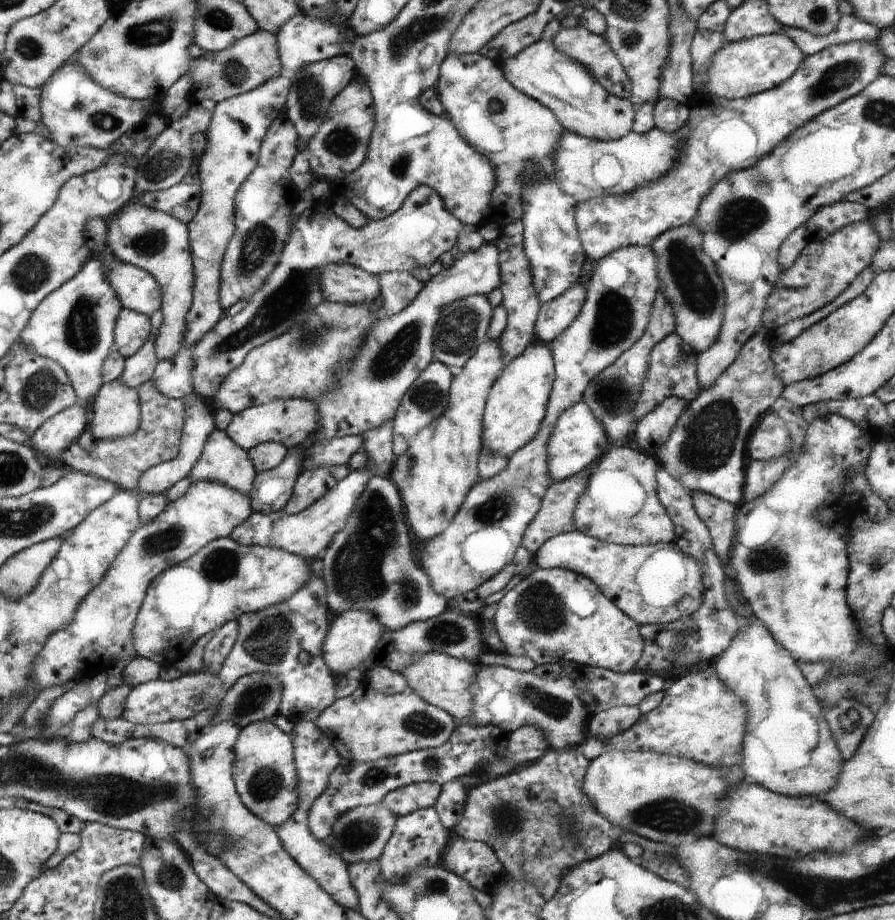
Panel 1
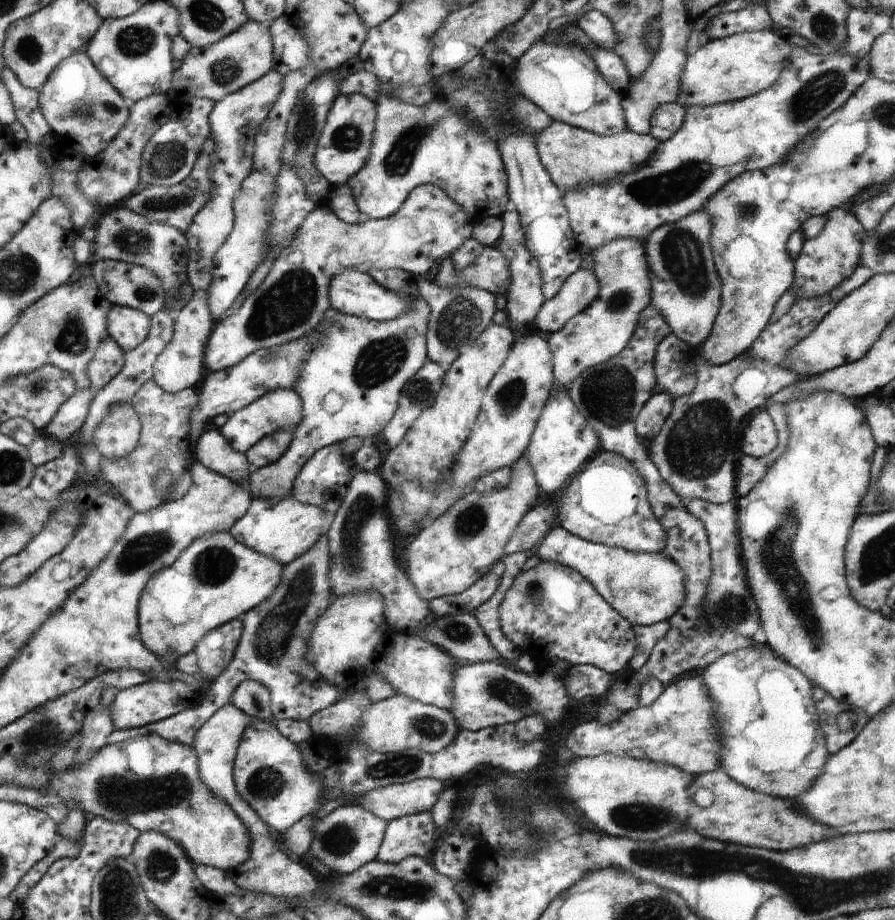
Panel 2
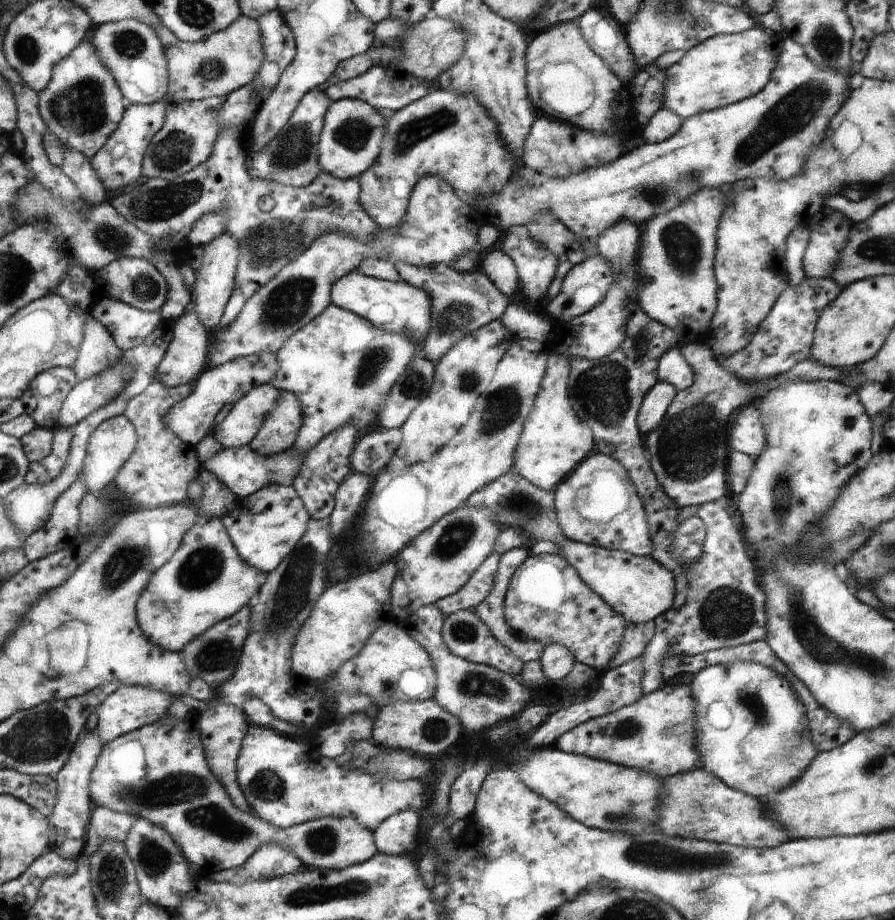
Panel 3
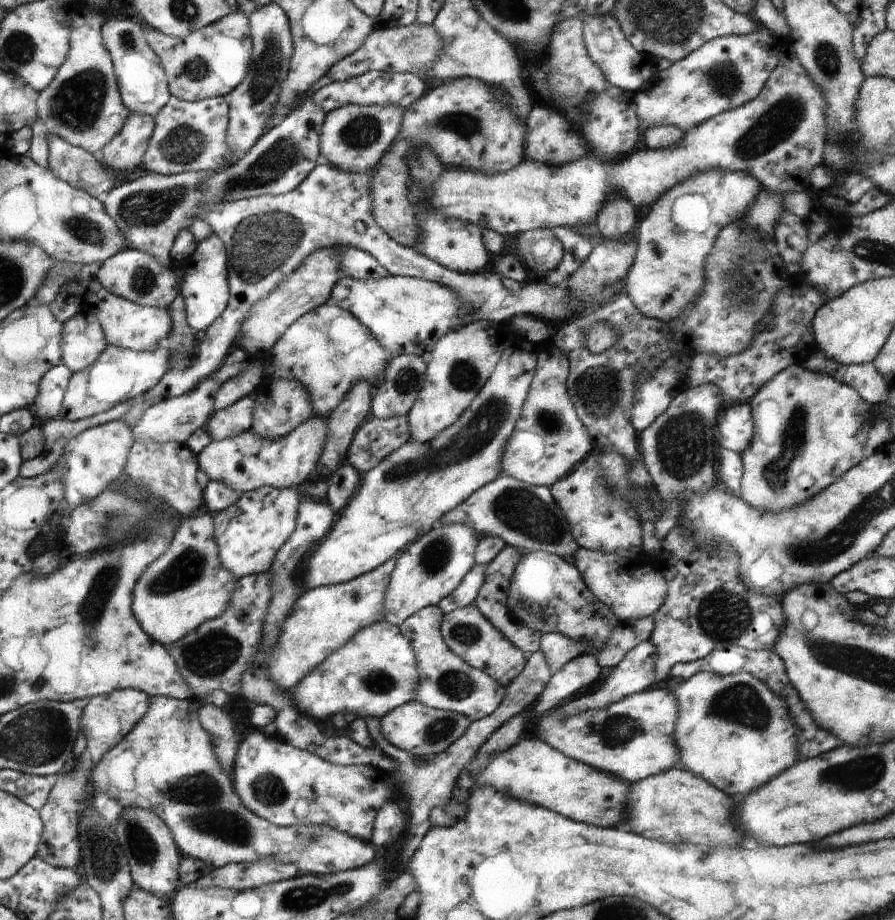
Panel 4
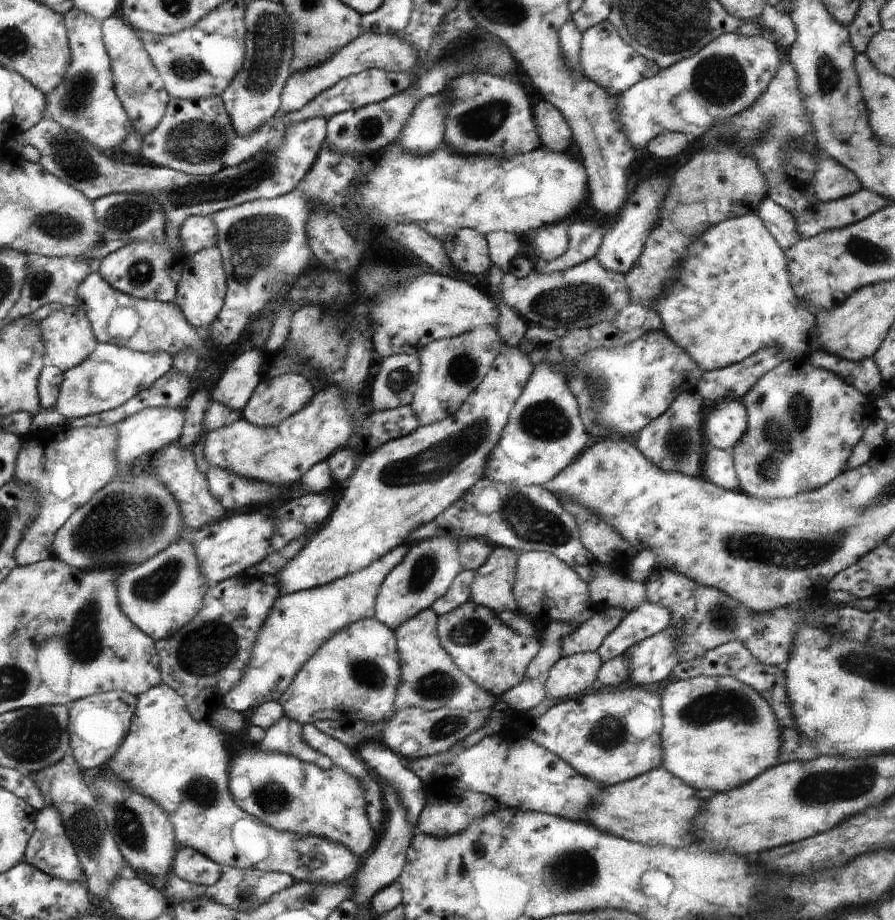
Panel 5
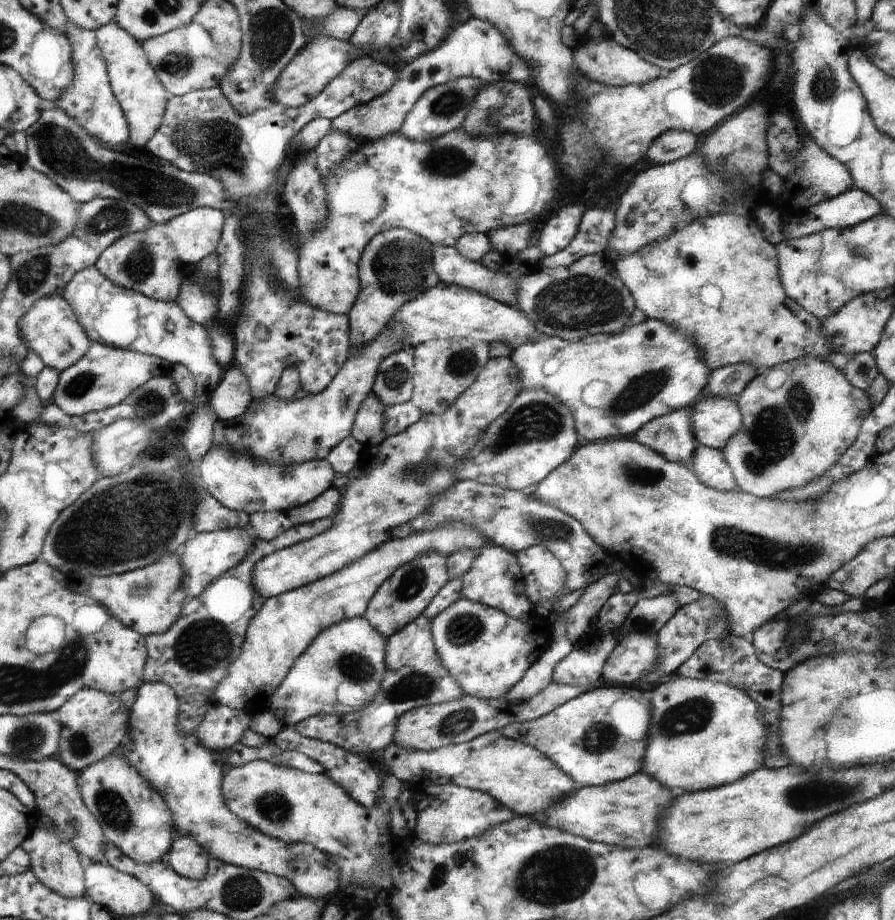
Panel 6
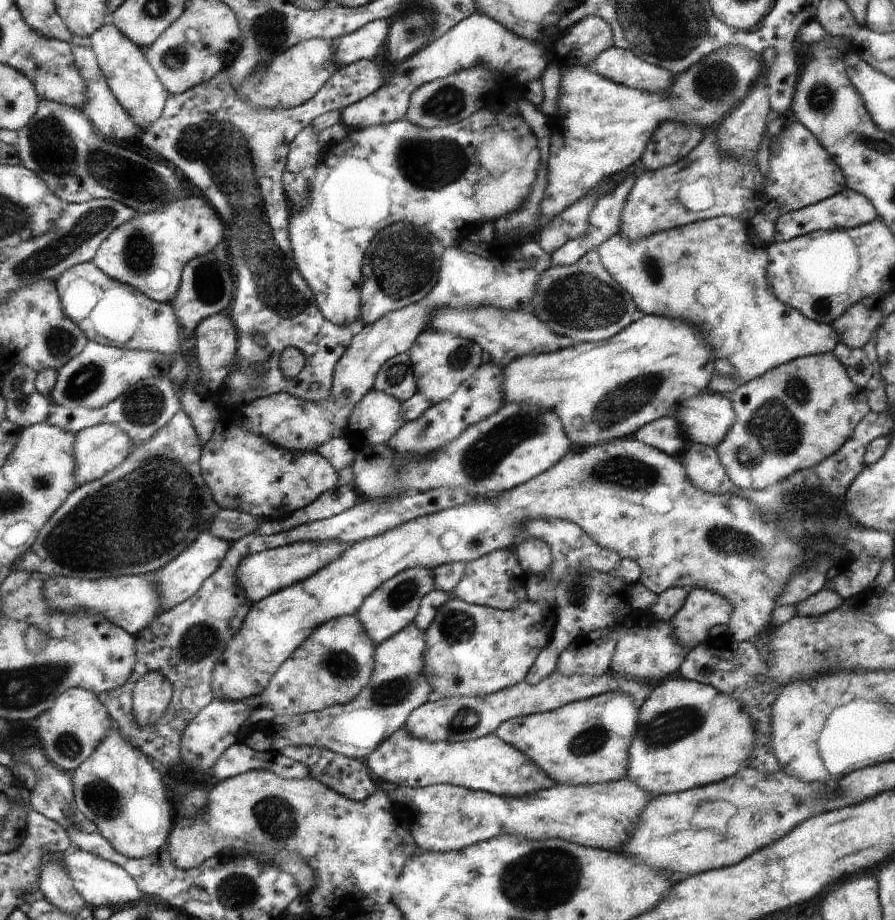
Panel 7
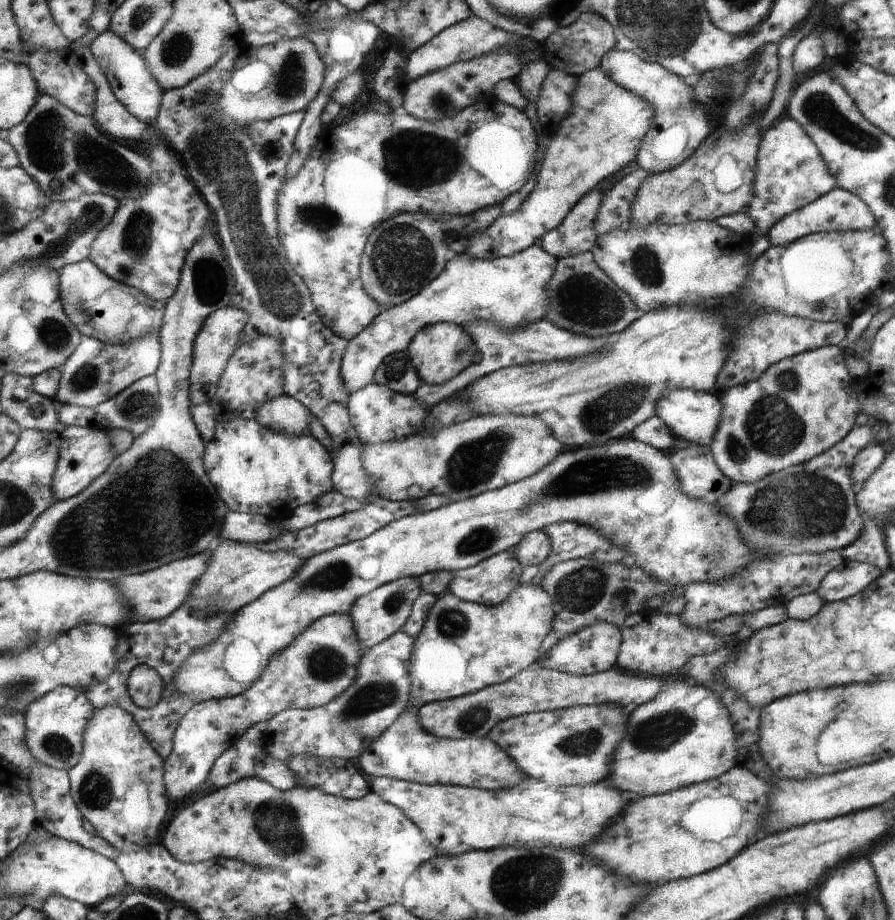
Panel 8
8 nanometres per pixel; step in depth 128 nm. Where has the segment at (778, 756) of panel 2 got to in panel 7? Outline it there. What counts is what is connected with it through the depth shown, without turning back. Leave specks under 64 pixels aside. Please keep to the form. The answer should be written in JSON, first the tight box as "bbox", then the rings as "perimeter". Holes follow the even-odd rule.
{"bbox":[626,677,755,795],"perimeter":[[[684,677],[665,679],[651,690],[640,710],[639,726],[629,749],[626,777],[651,793],[667,795],[714,785],[715,782],[734,777],[740,770],[744,770],[744,766],[748,766],[750,746],[755,750],[755,727],[750,724],[750,716],[742,708],[742,703],[716,687]]]}

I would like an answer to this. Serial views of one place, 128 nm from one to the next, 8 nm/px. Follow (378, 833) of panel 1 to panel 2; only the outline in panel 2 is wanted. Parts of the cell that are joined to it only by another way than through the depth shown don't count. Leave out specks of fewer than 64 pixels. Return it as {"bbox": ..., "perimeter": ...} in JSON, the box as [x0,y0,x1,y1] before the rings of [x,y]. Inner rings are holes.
{"bbox":[310,804,389,875],"perimeter":[[[348,804],[322,817],[316,825],[310,852],[333,874],[347,875],[378,859],[389,821],[372,814],[366,807]]]}

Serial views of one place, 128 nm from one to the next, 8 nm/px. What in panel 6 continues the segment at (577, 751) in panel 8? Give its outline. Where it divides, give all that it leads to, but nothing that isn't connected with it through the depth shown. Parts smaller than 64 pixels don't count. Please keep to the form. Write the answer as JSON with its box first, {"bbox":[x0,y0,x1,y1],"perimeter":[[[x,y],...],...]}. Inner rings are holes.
{"bbox":[501,684,652,788],"perimeter":[[[602,684],[594,690],[580,693],[578,697],[565,702],[546,716],[525,722],[510,721],[501,732],[509,739],[528,743],[541,750],[565,773],[568,773],[580,788],[623,781],[642,772],[648,750],[649,731],[652,726],[652,704],[650,701],[645,701],[641,694],[631,686]]]}

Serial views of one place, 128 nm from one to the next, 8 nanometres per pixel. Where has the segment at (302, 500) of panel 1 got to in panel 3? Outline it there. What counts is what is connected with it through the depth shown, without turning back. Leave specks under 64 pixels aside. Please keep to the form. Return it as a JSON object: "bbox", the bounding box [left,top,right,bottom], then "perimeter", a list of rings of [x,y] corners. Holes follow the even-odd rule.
{"bbox":[290,424,360,519],"perimeter":[[[350,424],[342,429],[336,429],[310,452],[304,454],[303,469],[296,473],[290,484],[295,487],[299,497],[303,499],[304,506],[312,519],[328,518],[335,507],[335,494],[340,488],[346,475],[352,472],[350,455],[360,432]]]}

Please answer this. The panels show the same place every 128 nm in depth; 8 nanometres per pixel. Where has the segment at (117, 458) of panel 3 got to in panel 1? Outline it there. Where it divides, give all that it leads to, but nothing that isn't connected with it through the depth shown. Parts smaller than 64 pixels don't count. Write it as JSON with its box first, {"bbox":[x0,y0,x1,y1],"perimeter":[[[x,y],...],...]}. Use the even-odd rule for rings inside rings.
{"bbox":[90,381,143,439],"perimeter":[[[124,381],[106,383],[93,415],[90,427],[98,439],[117,439],[135,433],[143,417],[139,389]]]}

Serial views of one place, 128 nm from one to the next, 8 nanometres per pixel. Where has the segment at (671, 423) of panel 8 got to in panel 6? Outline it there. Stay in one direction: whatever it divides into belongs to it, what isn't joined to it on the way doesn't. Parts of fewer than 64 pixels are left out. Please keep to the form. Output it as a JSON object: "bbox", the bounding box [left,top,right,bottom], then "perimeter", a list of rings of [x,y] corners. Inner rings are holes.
{"bbox":[690,397,743,451],"perimeter":[[[699,397],[690,409],[701,445],[722,451],[730,438],[743,428],[743,413],[736,398]]]}

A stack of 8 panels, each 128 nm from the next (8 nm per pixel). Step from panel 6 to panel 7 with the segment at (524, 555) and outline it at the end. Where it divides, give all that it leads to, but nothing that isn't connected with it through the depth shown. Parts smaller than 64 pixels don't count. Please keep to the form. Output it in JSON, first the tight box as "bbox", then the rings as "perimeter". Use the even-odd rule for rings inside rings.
{"bbox":[513,539,553,576],"perimeter":[[[540,539],[520,540],[513,551],[526,574],[542,576],[551,570],[553,556],[547,542]]]}

